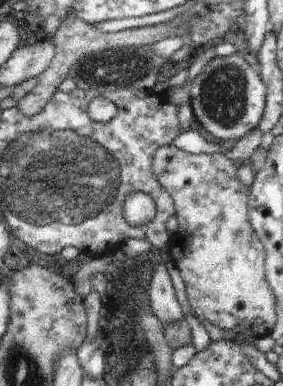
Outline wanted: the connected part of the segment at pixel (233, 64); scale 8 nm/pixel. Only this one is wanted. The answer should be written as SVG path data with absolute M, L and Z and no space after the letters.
M237 53L213 58L192 80L190 103L195 125L217 139L241 139L259 125L266 106L266 87L257 70Z

